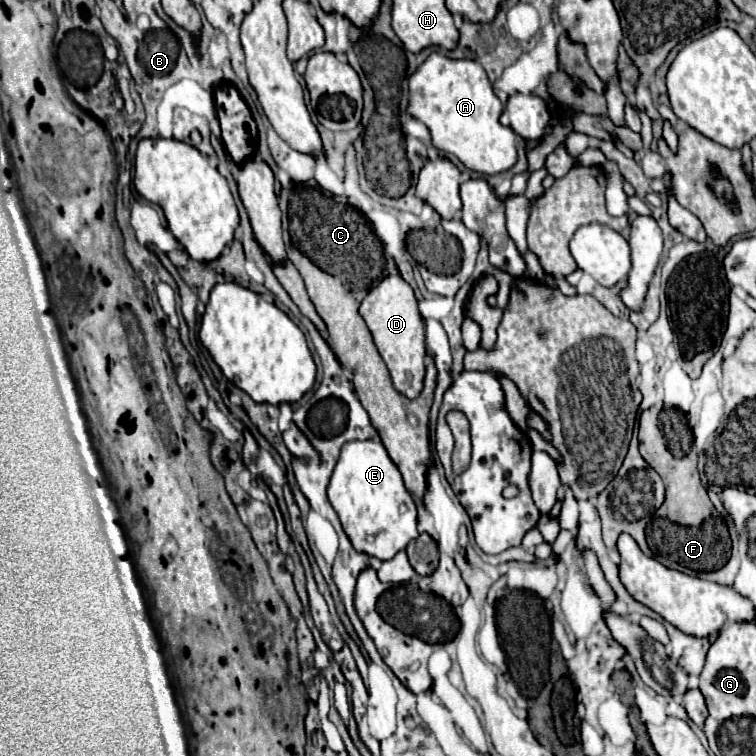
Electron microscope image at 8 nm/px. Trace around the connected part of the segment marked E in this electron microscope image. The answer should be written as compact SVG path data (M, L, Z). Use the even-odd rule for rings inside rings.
M348 441L342 447L340 459L334 467L330 485L328 485L328 499L342 521L342 527L358 553L366 553L368 557L378 557L380 561L392 559L398 551L406 549L406 545L418 537L416 531L416 503L410 491L404 487L402 475L398 467L388 457L382 443L376 441Z

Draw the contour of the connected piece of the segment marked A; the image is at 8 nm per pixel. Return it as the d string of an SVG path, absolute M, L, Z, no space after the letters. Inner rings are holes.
M432 53L414 75L408 79L410 83L410 105L408 113L422 121L430 133L432 133L432 145L440 151L456 155L466 169L482 175L498 175L506 173L512 169L518 161L518 151L516 151L516 133L500 125L500 115L502 115L502 103L492 91L492 83L486 77L486 71L470 59L448 59L440 53Z

